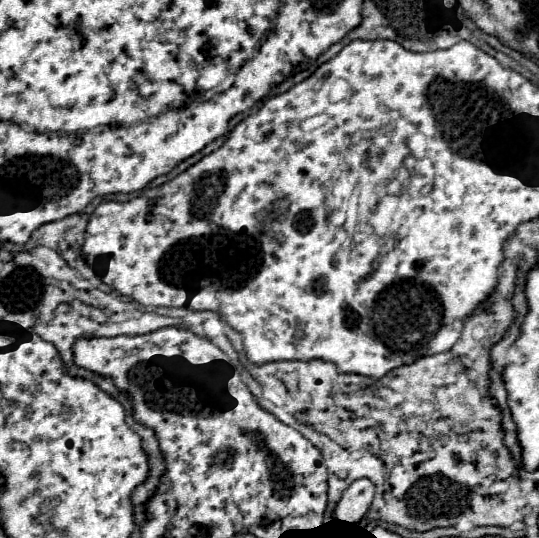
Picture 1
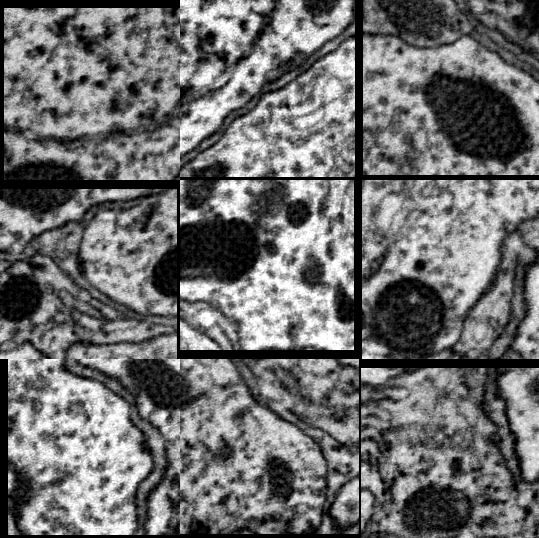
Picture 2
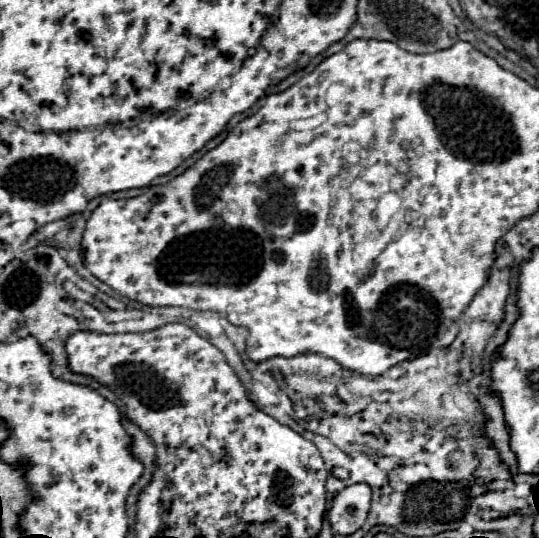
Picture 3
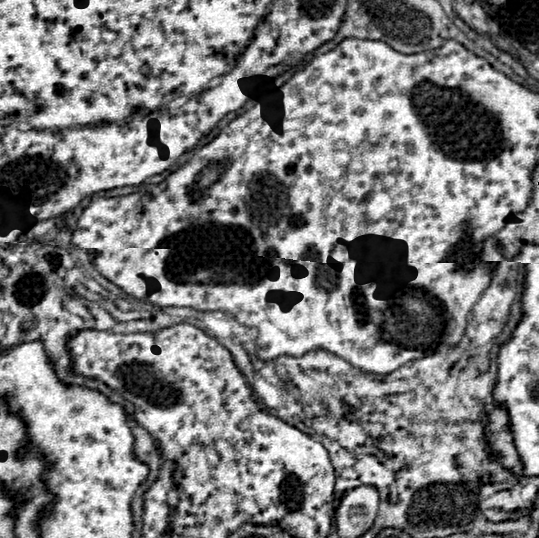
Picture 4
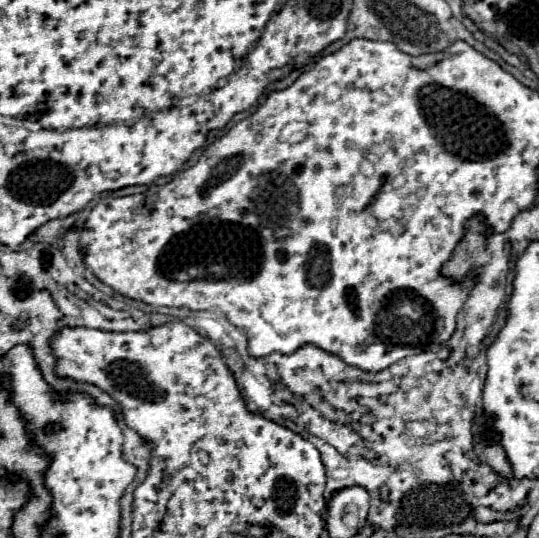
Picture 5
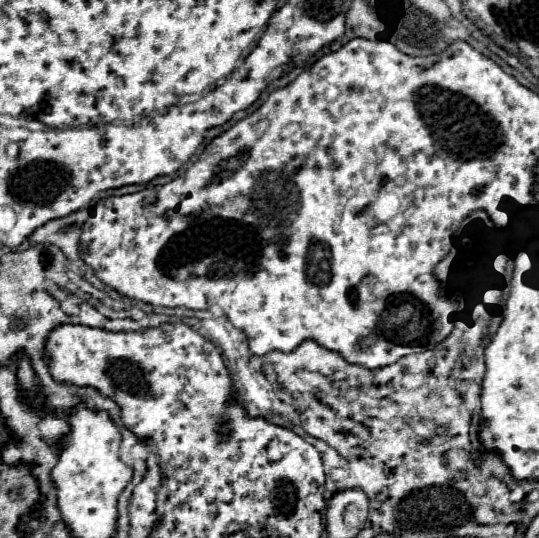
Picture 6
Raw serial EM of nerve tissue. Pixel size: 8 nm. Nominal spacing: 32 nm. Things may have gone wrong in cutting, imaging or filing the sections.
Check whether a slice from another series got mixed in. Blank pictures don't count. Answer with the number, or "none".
none

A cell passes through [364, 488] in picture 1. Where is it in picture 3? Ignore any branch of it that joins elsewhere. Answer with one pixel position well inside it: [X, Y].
[349, 510]

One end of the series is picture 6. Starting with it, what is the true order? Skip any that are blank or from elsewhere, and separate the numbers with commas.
6, 5, 4, 3, 2, 1

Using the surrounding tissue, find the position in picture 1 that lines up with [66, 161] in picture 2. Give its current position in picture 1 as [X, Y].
[63, 153]

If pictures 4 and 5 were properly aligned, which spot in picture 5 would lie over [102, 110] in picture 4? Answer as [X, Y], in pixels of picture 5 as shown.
[111, 111]

